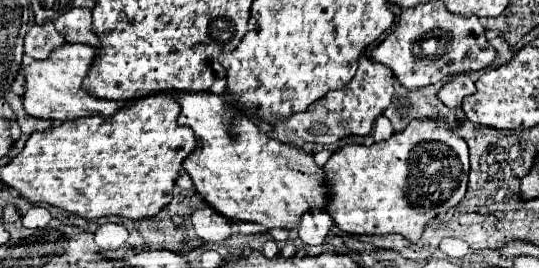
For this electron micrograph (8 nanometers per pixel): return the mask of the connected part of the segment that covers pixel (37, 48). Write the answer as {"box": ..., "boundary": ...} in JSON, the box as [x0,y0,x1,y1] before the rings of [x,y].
{"box":[25,21,65,59],"boundary":[[[47,21],[45,25],[33,25],[25,35],[25,53],[33,59],[45,59],[57,47],[61,47],[65,39],[57,33],[55,25]]]}

